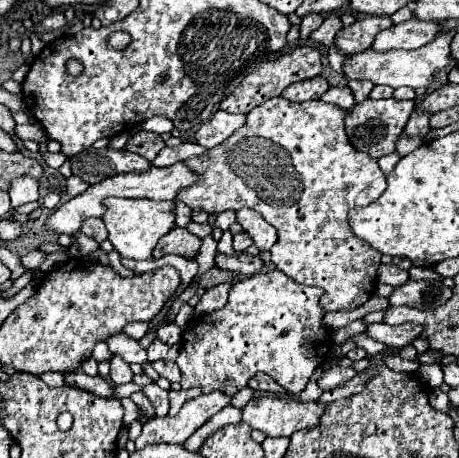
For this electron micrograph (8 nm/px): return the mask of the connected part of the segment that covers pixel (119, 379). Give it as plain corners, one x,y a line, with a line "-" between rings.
115,355
111,359
111,375
109,377
113,379
115,385
123,385
123,383
131,383
133,371
131,371
131,367
129,367
129,363
125,359
121,359
119,355

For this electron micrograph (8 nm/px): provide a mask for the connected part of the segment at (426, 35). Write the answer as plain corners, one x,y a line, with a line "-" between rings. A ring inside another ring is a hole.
409,19
405,23
393,25
391,29
381,31
371,49
373,51
393,51
393,49
419,49
423,45
427,45
429,41
435,39
439,31
439,23
435,21
419,21
419,19

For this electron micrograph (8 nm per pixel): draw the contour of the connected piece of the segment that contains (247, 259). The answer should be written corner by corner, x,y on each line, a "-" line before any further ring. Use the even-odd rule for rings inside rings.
217,253
215,263
217,263
217,267
221,267
221,269
237,271
237,273
243,273
243,275
255,275
255,273
259,273
259,271
265,267
265,263
263,263
261,257
253,257
253,255
245,255
245,253
233,255
233,257

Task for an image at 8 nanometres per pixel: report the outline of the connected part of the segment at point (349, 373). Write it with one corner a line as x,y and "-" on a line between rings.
333,365
331,369
327,369
327,371
319,377
317,385
319,385
321,391
331,391
331,389
335,389
335,387
347,383
347,381
353,379
353,377
355,377
355,369
353,369
353,367

